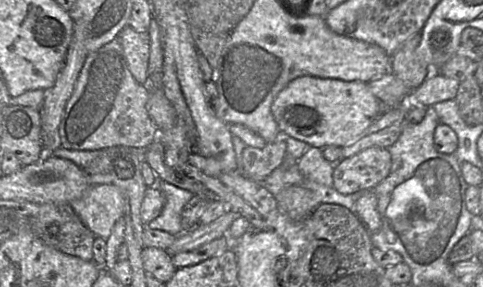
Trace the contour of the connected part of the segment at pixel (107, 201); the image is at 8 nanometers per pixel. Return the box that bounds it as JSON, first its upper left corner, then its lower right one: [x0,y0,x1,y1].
[70,184,124,241]

